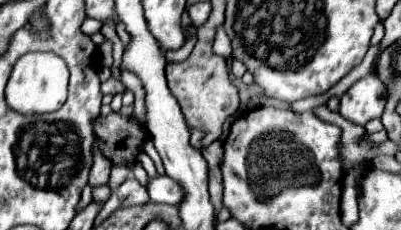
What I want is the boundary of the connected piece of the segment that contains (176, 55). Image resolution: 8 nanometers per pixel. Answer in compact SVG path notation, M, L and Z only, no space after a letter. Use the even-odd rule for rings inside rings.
M191 24L188 27L190 36L186 41L185 45L178 50L170 50L165 52L165 58L167 62L182 62L190 55L197 42L197 28Z

